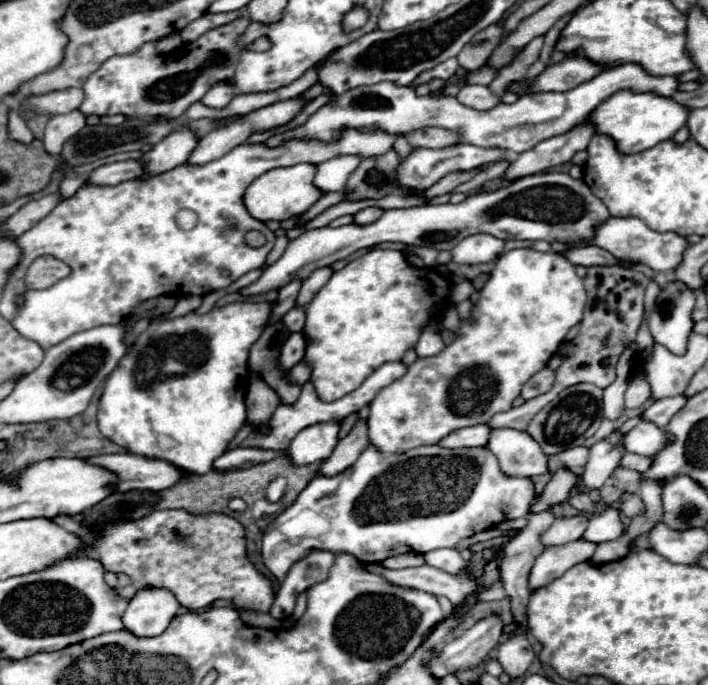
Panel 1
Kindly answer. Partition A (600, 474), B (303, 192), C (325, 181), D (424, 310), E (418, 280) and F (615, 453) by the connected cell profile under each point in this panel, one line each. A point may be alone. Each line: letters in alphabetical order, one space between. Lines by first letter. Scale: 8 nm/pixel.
A F
B
C
D E

